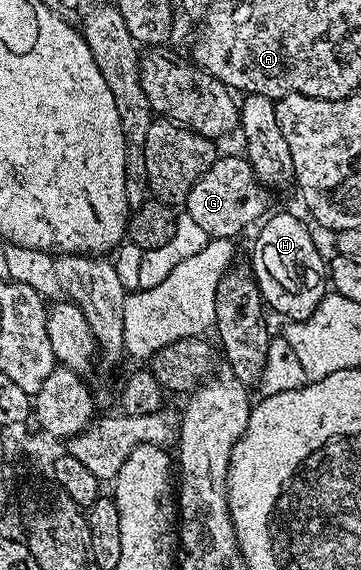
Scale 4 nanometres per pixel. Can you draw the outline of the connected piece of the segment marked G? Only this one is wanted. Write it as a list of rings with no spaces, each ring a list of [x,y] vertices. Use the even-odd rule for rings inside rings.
[[[222,153],[216,158],[211,168],[195,180],[183,203],[184,213],[191,215],[210,238],[236,239],[236,234],[243,233],[257,217],[260,219],[270,209],[270,191],[259,181],[248,158],[237,154]]]

